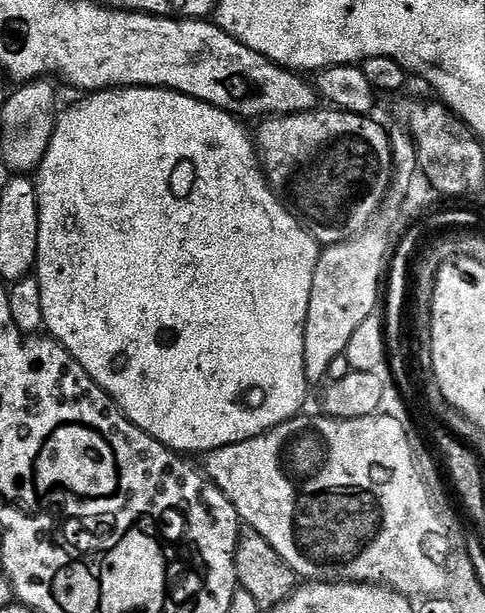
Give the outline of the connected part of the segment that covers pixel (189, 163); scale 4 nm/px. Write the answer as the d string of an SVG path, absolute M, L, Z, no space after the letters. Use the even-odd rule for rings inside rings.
M119 87L105 91L94 91L83 101L78 101L66 114L59 116L54 123L54 134L50 140L48 151L44 155L42 165L36 170L36 188L38 190L38 214L40 215L40 239L38 240L38 263L36 276L40 283L40 299L44 302L44 329L49 336L69 351L72 356L88 371L88 375L102 390L117 403L122 414L140 431L144 431L161 445L166 445L179 455L199 453L205 455L214 449L235 445L241 441L252 439L256 435L275 429L280 423L291 421L303 412L302 404L306 401L308 384L304 369L304 337L305 320L308 317L309 300L312 294L313 275L316 274L320 246L305 225L282 204L277 193L270 188L262 163L258 159L255 138L245 129L243 122L233 113L212 107L203 101L192 99L183 93L174 93L171 89L148 89L145 87Z

